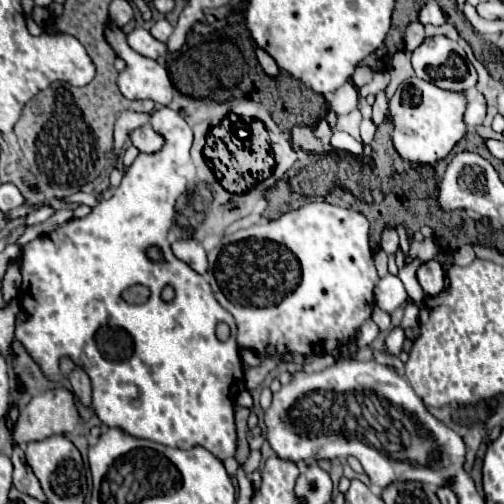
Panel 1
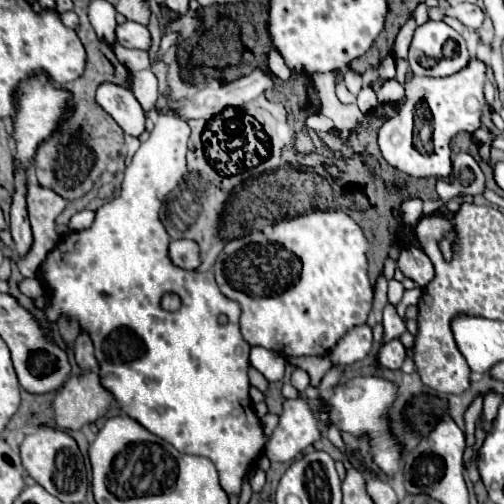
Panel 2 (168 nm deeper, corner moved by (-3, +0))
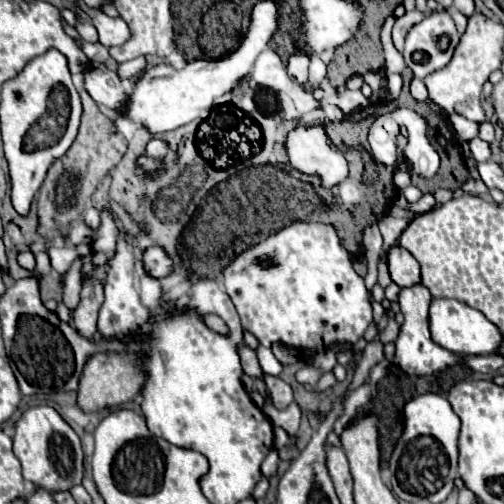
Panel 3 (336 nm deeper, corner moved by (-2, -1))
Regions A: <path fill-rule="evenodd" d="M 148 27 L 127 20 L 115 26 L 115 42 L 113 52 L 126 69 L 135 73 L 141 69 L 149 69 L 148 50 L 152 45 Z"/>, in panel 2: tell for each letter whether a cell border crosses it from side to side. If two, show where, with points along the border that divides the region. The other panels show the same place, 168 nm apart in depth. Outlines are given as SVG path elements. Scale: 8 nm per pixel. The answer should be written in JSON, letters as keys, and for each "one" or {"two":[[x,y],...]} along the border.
{"A":{"two":[[116,45],[120,44],[129,48],[147,50]]}}

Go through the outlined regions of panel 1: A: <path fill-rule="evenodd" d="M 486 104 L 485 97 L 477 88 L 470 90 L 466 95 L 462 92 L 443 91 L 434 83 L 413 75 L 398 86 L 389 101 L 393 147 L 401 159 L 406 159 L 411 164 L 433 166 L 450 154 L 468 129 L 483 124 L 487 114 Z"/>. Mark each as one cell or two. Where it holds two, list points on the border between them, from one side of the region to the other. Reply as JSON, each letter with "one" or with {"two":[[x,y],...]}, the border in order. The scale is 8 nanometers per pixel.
{"A":{"two":[[466,95],[466,106],[462,120],[468,128]]}}

